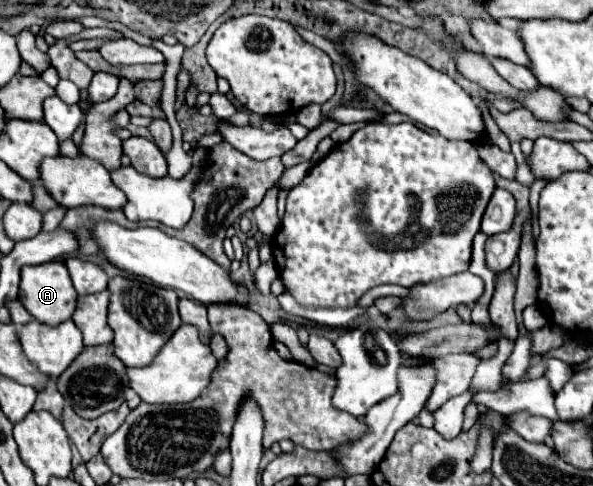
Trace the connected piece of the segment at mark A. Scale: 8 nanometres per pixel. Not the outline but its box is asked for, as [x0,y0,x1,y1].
[19,261,77,327]

